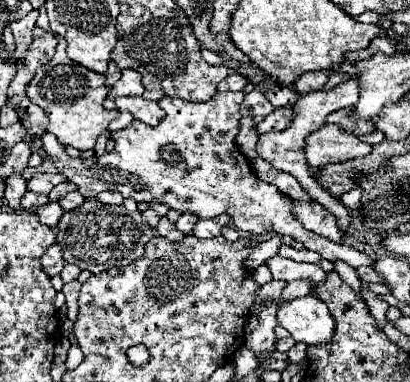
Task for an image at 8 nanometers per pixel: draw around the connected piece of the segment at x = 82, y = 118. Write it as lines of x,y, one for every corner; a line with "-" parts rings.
57,37
57,41
55,57
37,69
33,81
27,85
27,97
47,113
47,131
53,133
61,145
71,145
79,151
87,151
93,149
97,137
107,131
109,123
119,117
119,111
107,111
103,107
103,101
109,95
105,77
73,63
65,53
65,39

